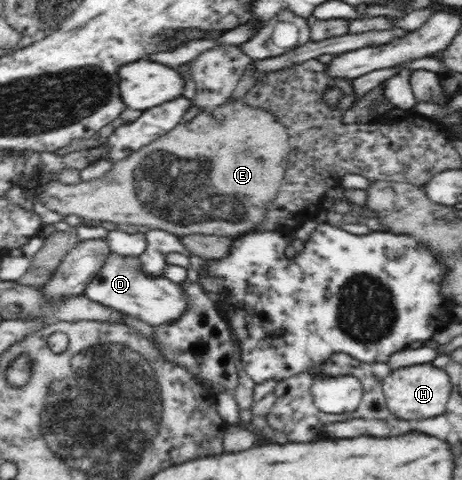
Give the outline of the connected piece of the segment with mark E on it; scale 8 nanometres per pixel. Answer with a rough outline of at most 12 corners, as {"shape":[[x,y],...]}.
{"shape":[[244,98],[107,174],[33,190],[119,227],[235,237],[263,221],[290,136]]}

